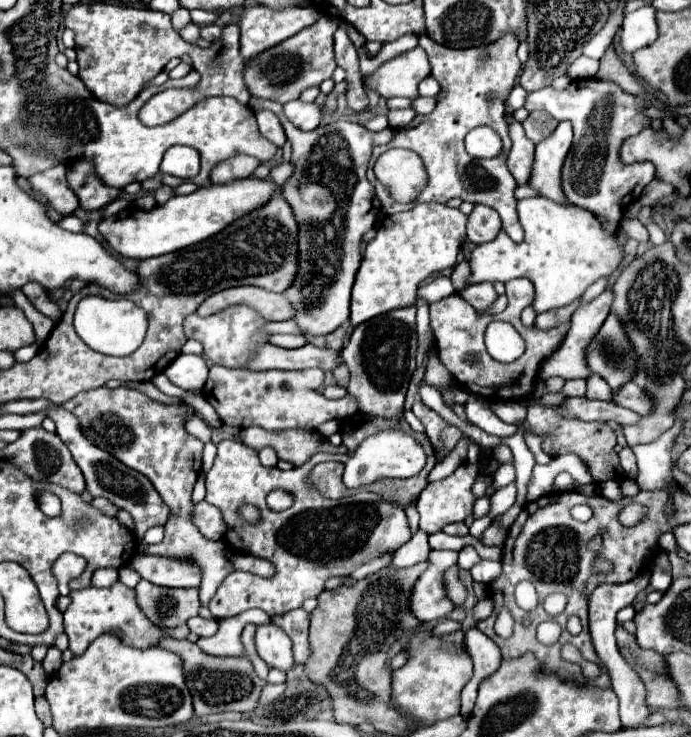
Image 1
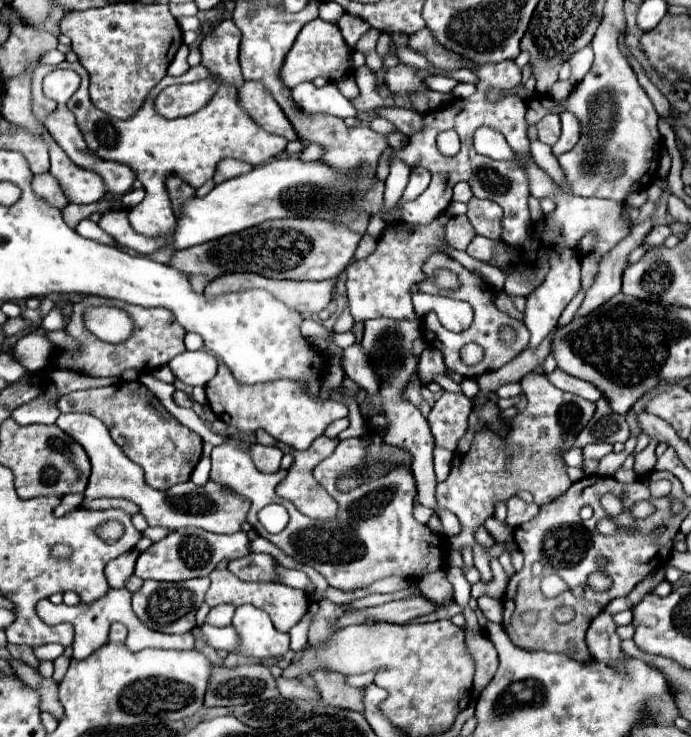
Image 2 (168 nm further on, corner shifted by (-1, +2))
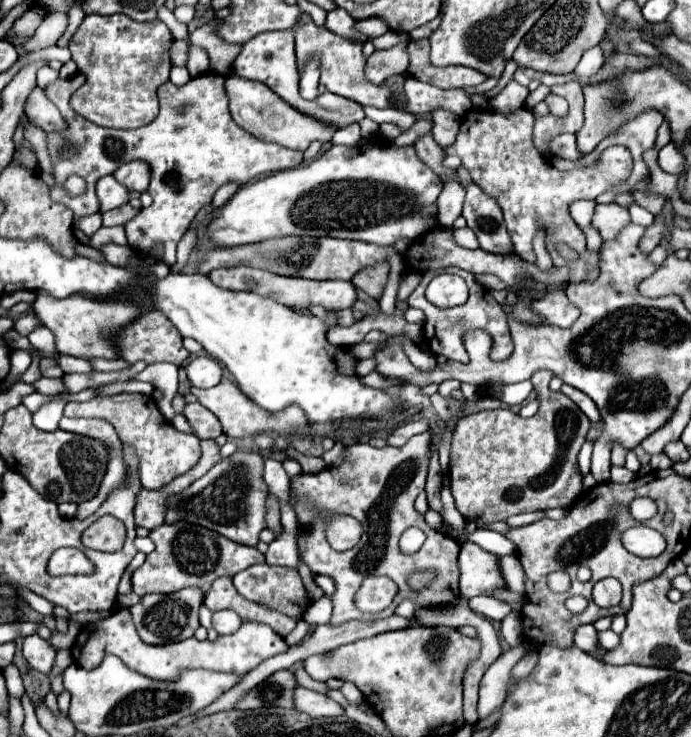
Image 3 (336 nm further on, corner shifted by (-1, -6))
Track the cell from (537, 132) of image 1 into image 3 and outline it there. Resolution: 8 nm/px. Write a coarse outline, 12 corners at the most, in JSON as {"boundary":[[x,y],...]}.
{"boundary":[[573,133],[557,135],[551,141],[551,153],[563,159],[585,157],[577,151]]}

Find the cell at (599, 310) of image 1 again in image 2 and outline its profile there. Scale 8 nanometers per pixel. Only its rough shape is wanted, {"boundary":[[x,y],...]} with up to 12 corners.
{"boundary":[[653,219],[603,257],[575,317],[589,315],[621,291],[627,255],[643,245]]}

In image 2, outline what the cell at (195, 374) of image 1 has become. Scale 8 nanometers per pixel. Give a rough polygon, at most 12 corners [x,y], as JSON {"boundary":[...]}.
{"boundary":[[185,351],[169,363],[185,385],[207,385],[217,373],[211,353]]}

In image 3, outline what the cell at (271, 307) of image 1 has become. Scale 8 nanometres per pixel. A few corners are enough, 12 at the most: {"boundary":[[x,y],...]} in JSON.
{"boundary":[[247,267],[215,269],[211,281],[287,307],[347,309],[351,281],[283,277]]}

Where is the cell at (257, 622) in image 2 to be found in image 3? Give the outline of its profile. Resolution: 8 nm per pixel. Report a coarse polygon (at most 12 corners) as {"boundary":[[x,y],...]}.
{"boundary":[[129,611],[81,627],[73,661],[113,653],[129,669],[177,681],[185,669],[245,675],[289,649],[269,625],[151,647]]}

